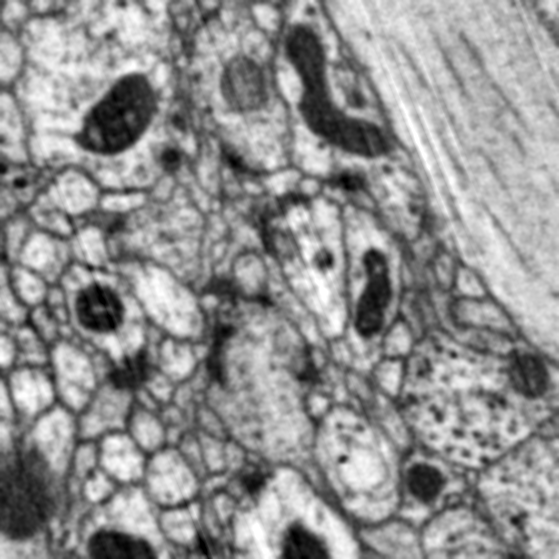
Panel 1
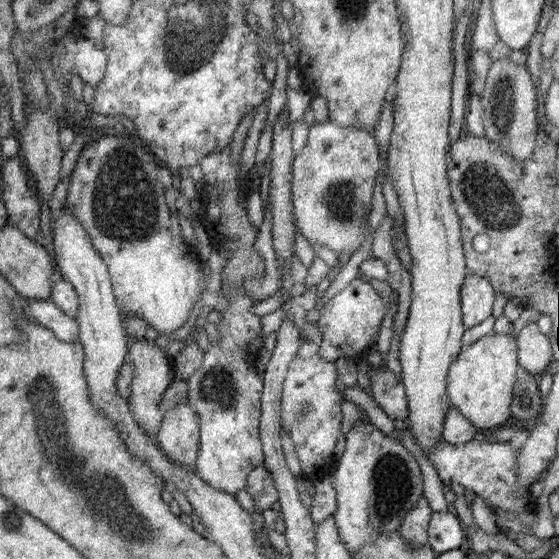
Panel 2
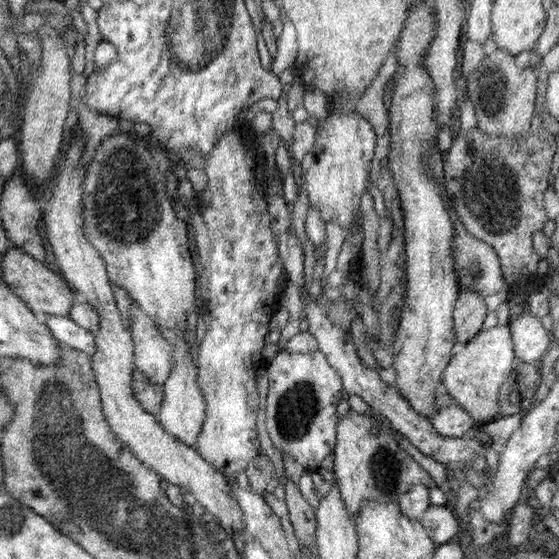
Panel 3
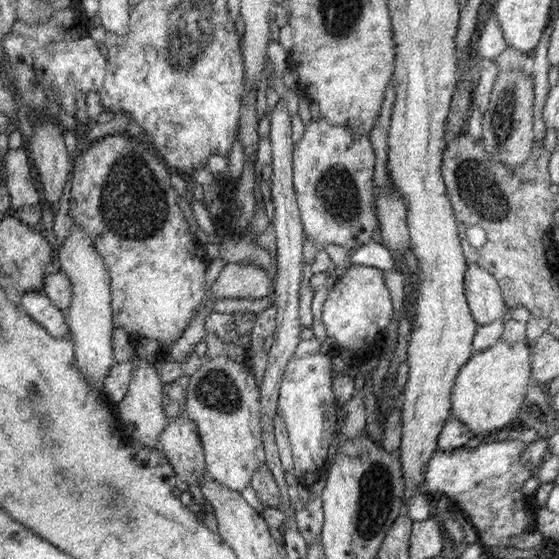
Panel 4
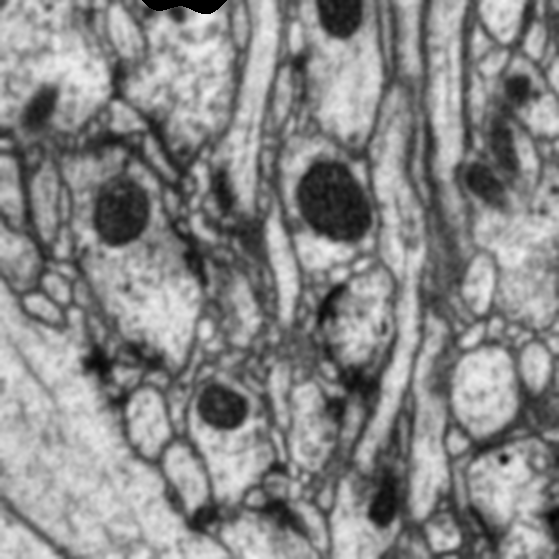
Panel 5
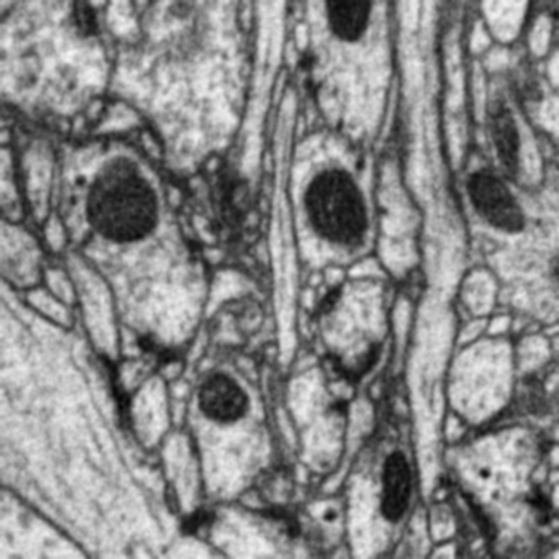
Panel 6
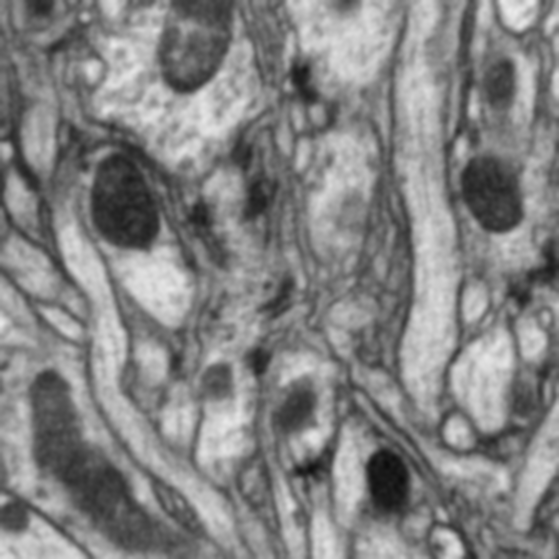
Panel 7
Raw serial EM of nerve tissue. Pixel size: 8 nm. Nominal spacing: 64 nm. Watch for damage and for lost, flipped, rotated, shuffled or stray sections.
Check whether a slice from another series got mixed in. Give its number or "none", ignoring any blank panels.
1

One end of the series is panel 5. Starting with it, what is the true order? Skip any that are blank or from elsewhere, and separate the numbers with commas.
5, 6, 4, 2, 7, 3

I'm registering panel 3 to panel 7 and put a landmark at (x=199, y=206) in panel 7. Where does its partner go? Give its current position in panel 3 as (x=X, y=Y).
(x=207, y=188)

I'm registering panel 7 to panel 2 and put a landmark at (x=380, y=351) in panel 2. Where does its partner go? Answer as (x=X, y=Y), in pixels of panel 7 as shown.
(x=374, y=351)

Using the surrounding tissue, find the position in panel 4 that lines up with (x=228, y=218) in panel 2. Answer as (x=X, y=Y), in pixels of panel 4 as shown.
(x=237, y=215)

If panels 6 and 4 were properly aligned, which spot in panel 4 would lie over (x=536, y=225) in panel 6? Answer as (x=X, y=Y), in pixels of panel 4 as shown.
(x=518, y=212)

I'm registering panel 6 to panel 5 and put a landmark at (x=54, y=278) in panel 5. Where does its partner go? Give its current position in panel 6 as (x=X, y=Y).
(x=52, y=270)

